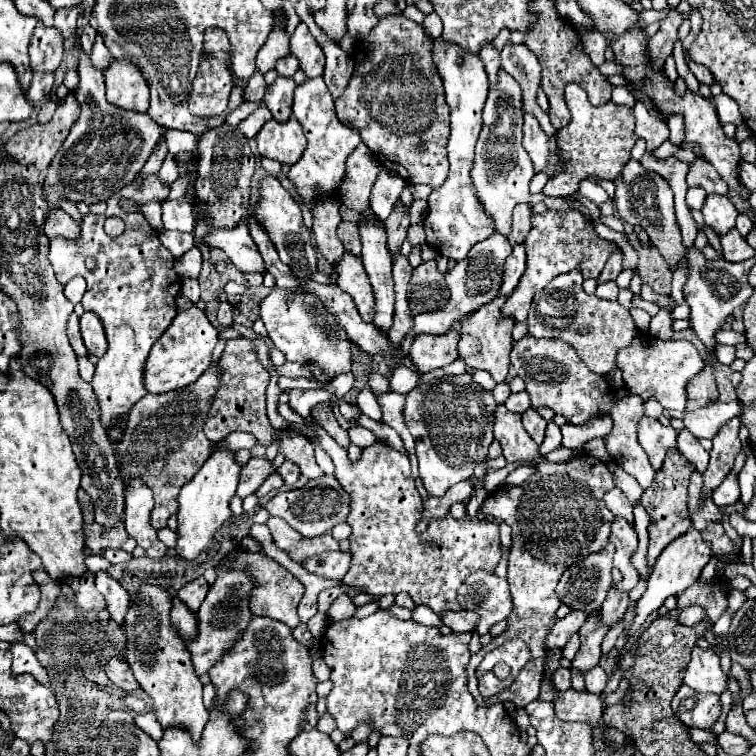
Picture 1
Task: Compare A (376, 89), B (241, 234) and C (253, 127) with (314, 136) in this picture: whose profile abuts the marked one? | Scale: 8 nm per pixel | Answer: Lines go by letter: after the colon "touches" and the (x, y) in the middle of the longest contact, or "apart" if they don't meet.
A: touches (346, 124)
B: apart
C: apart

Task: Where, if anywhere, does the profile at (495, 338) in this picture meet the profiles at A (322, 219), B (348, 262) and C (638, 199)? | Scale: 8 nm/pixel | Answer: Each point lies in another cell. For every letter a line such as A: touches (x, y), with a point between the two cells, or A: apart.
A: apart
B: apart
C: apart

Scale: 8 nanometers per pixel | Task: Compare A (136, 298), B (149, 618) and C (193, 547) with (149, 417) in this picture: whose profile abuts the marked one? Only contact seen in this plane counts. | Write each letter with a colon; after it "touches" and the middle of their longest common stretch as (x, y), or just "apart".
A: touches (134, 404)
B: apart
C: touches (188, 482)

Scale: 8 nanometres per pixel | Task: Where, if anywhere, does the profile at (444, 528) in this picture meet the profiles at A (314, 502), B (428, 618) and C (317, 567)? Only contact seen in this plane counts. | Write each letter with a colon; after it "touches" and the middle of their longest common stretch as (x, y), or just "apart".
A: touches (347, 494)
B: touches (429, 608)
C: touches (349, 566)

